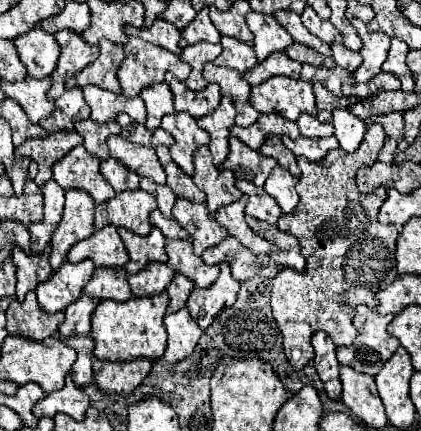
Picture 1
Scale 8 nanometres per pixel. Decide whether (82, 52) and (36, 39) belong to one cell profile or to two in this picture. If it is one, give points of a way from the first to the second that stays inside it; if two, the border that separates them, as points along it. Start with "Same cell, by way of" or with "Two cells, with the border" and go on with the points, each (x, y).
Two cells, with the border (51, 76), (56, 68), (61, 51), (54, 34)

